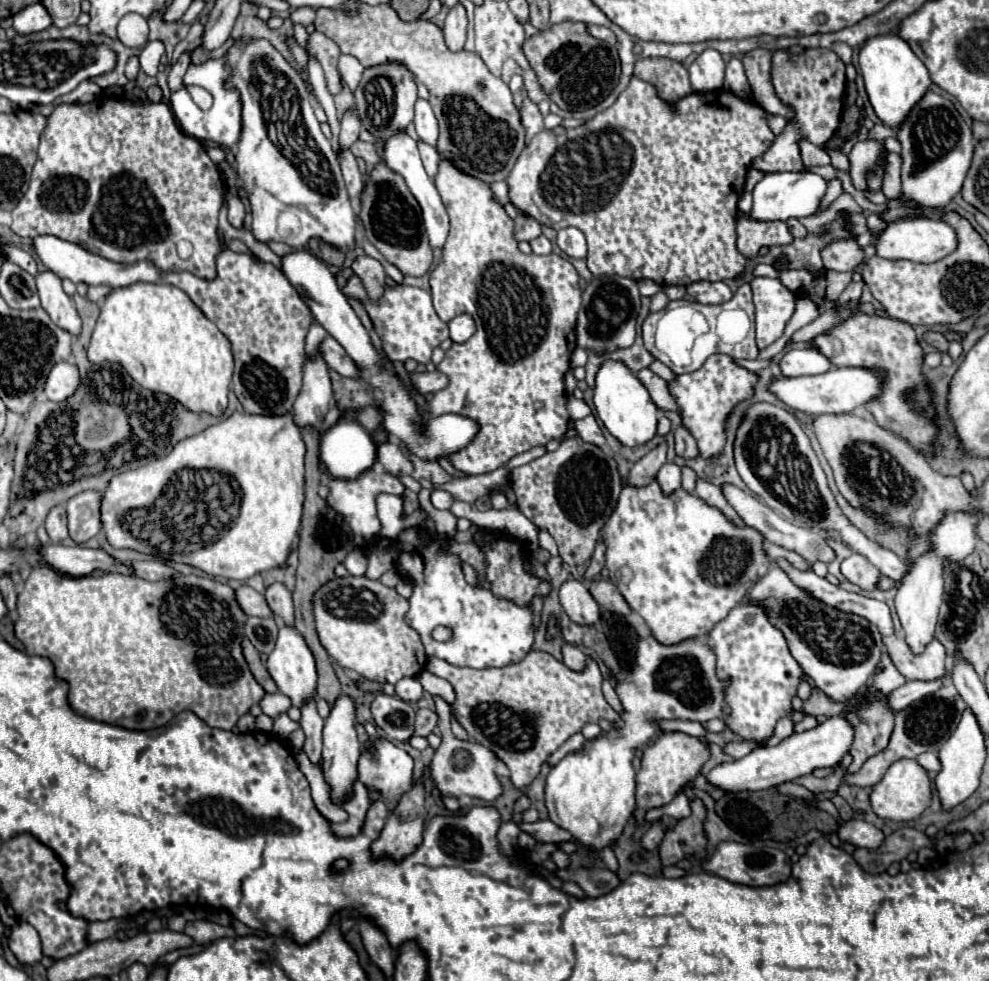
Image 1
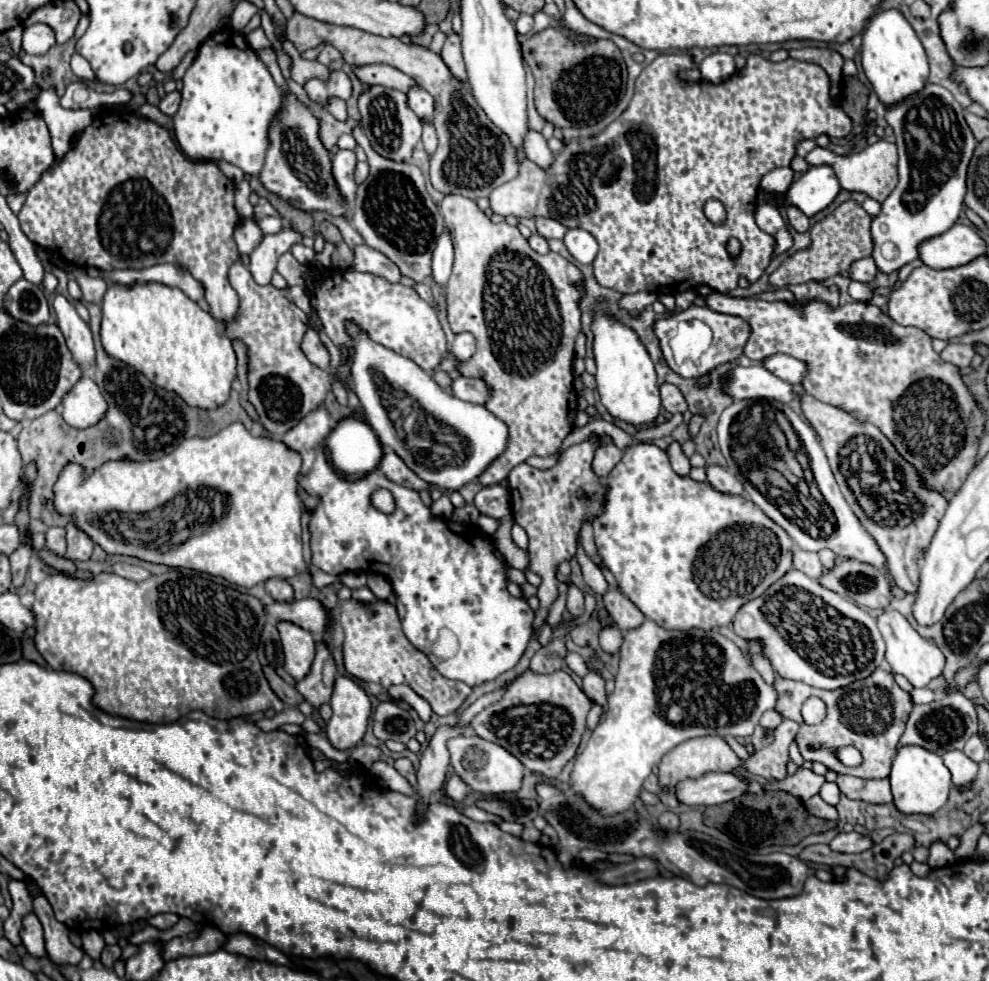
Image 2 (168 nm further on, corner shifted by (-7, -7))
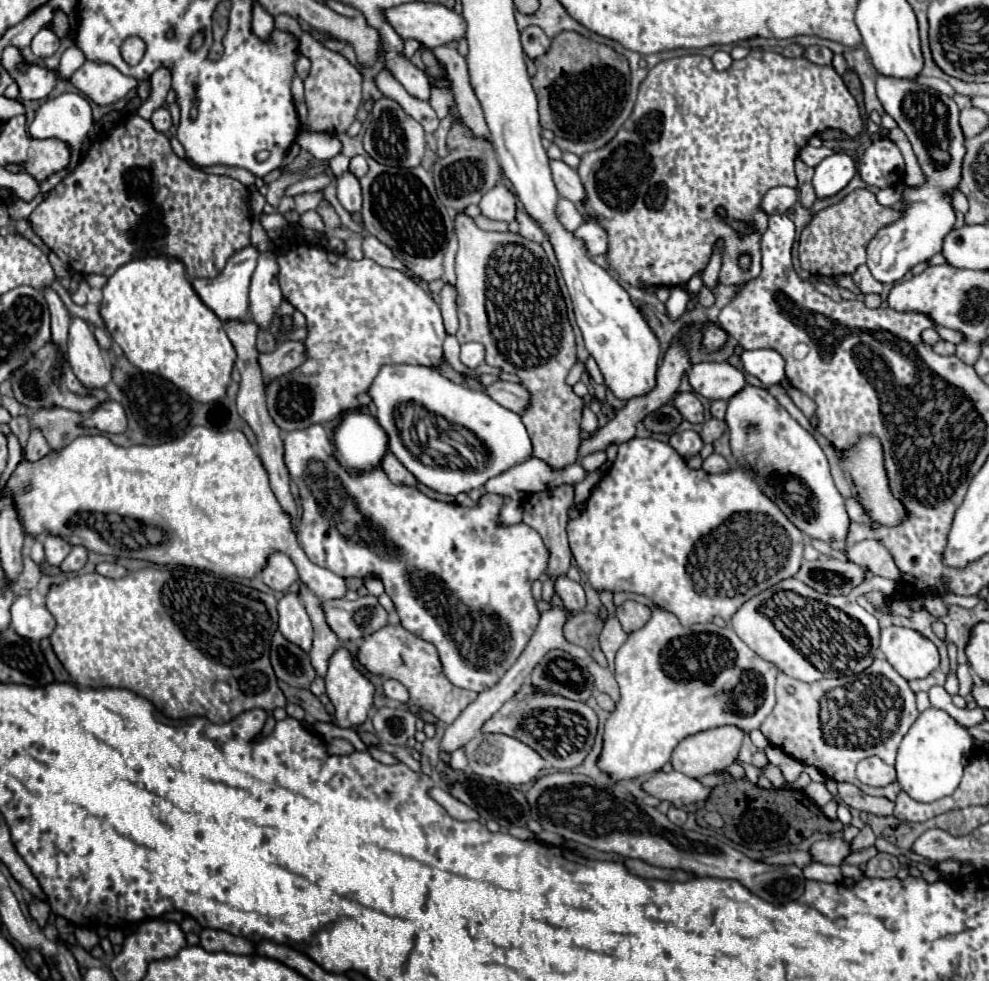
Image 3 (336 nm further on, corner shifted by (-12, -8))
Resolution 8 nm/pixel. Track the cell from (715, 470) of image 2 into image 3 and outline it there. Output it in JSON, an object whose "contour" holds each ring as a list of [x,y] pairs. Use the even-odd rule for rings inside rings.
{"contour":[[[717,453],[709,455],[703,461],[703,471],[707,471],[707,473],[727,473],[729,469],[731,469],[731,463],[725,457],[717,455]]]}

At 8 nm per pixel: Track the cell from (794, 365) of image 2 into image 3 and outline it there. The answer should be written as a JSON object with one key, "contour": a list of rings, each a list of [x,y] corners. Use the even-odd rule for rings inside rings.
{"contour":[[[755,349],[743,351],[743,367],[747,373],[757,377],[763,385],[773,385],[785,381],[785,359],[773,349]]]}

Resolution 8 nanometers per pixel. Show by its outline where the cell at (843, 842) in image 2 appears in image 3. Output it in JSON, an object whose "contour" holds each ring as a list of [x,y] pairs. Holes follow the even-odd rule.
{"contour":[[[831,837],[831,839],[813,843],[813,847],[809,851],[813,855],[813,861],[827,863],[827,865],[841,865],[843,859],[851,851],[851,843],[845,841],[843,837]]]}

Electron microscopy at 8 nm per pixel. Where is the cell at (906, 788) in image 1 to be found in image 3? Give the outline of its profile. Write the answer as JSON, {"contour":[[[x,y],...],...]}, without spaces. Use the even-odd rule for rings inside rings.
{"contour":[[[933,707],[923,711],[899,745],[895,769],[901,789],[921,803],[933,803],[941,797],[951,795],[961,781],[961,757],[965,751],[971,749],[971,743],[973,739],[967,735],[967,731],[945,711]]]}

